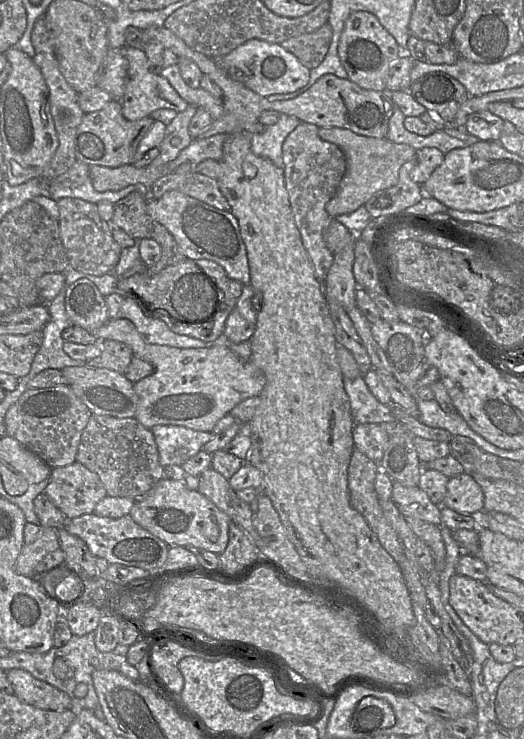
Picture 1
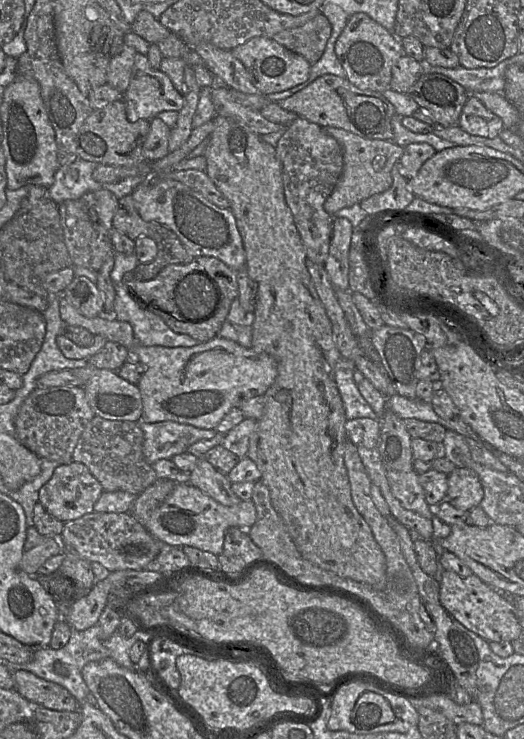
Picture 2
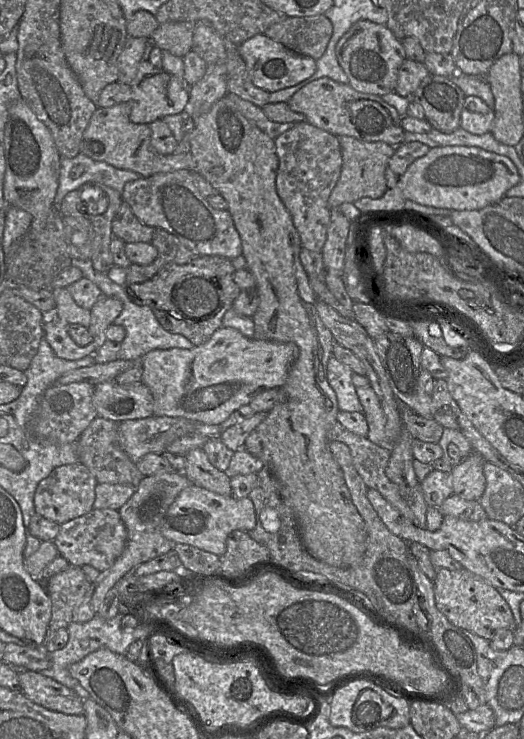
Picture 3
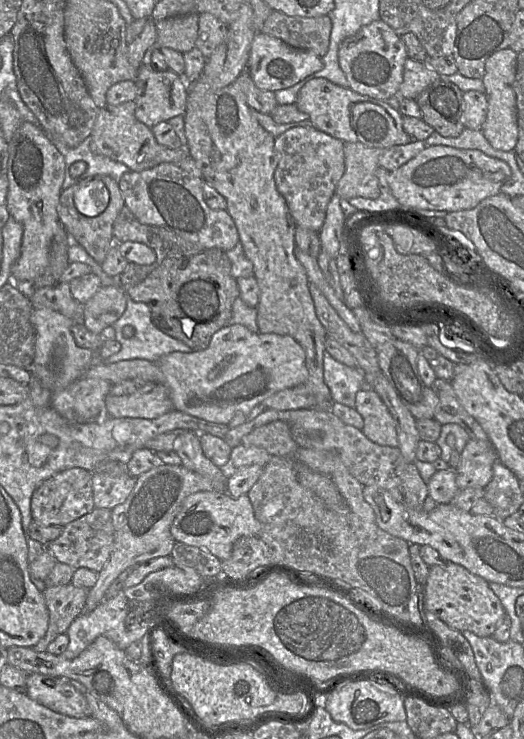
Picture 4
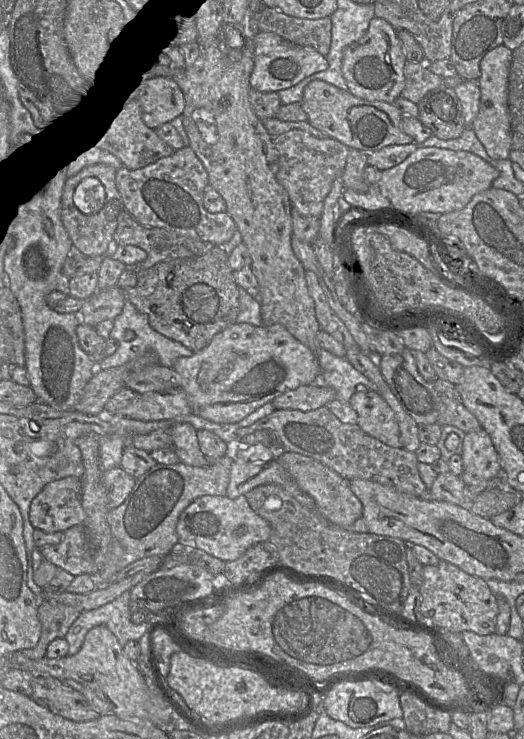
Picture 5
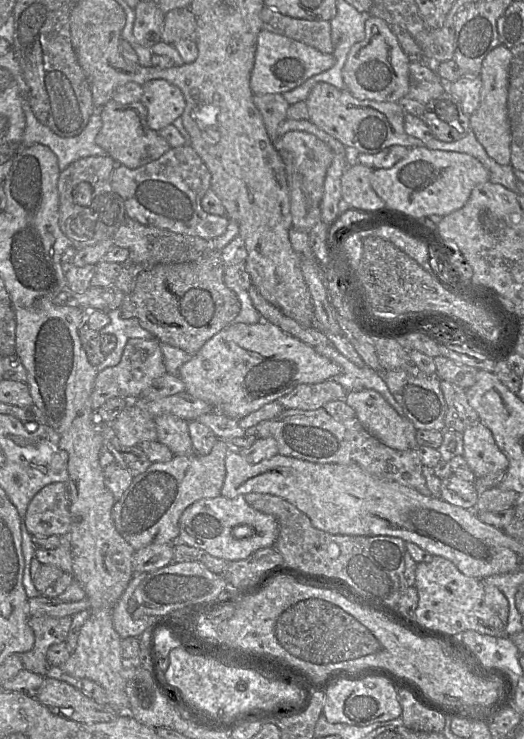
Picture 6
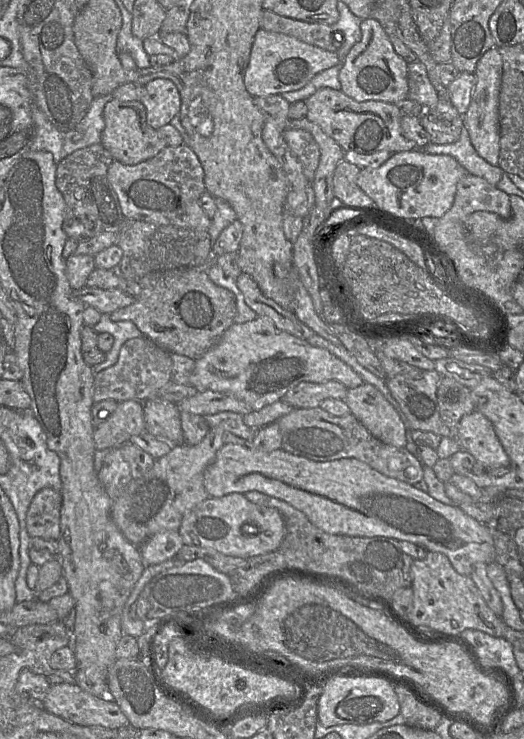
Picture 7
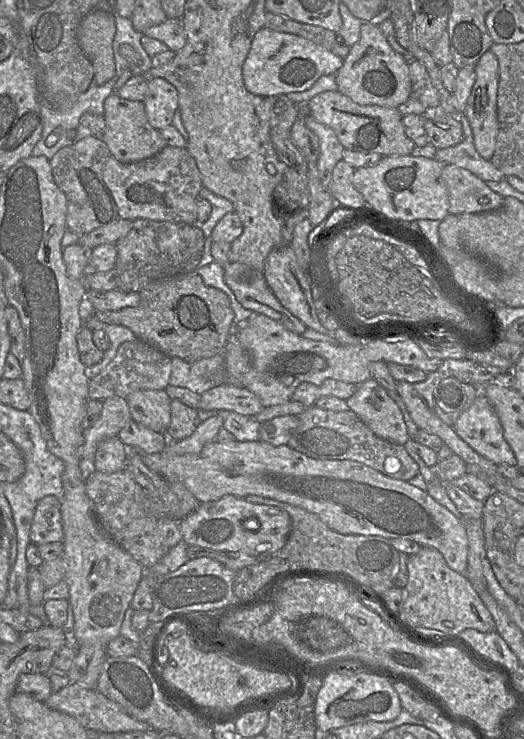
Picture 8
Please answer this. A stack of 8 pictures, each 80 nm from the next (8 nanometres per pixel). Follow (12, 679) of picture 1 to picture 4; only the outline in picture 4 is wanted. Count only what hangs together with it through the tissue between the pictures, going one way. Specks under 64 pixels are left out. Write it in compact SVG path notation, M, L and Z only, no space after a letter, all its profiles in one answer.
M27 674L27 696L50 710L74 718L90 717L90 708L85 695L68 683L67 677L51 677L42 674Z

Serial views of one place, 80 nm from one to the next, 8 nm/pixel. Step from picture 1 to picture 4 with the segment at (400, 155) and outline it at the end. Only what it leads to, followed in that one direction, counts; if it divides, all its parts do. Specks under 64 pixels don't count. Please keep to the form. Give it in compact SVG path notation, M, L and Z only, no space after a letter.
M360 142L345 143L345 171L335 193L345 200L356 197L377 199L380 186L376 169L384 149L369 147Z

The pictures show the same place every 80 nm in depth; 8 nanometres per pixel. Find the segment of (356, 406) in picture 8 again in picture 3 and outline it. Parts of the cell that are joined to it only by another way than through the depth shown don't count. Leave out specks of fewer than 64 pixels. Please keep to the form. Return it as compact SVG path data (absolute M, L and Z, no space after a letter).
M369 385L366 387L356 387L356 393L363 407L362 413L368 424L367 438L374 444L392 451L393 445L387 443L385 434L386 417L375 391Z

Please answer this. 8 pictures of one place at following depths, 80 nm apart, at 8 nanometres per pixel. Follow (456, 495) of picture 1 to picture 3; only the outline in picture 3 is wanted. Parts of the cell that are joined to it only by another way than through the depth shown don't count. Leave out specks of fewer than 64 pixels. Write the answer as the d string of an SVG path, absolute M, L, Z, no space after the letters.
M472 451L451 471L453 494L465 500L479 501L486 487L484 458Z

